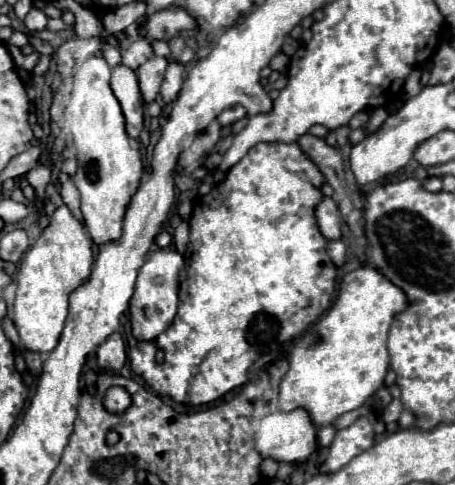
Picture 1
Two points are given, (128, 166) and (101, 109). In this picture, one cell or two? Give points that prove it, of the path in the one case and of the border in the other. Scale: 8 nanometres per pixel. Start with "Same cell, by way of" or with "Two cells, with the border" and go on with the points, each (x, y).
Same cell, by way of (101, 133)

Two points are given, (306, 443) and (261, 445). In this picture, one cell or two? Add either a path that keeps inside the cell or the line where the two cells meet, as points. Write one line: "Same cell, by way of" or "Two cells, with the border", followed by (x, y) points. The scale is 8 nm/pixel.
Same cell, by way of (297, 444), (272, 452)

